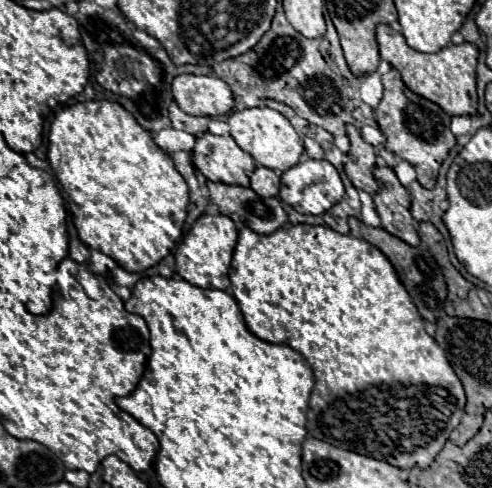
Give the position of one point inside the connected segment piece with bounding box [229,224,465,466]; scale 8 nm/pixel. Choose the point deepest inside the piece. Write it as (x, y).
(382, 384)

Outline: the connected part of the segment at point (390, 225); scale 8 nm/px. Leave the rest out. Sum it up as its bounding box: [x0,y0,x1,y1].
[373,168,419,246]

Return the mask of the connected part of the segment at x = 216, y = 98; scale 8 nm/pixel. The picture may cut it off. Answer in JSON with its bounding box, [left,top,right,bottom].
[173,74,235,116]

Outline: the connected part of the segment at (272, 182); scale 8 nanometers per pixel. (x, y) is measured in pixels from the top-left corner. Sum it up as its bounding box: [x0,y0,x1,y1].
[251,166,281,198]

